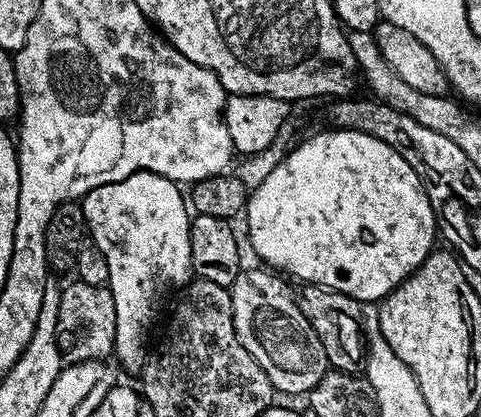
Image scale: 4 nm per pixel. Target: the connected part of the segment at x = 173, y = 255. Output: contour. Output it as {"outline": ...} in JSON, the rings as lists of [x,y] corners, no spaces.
{"outline":[[[133,173],[122,181],[95,187],[90,193],[84,194],[80,202],[81,210],[85,213],[88,236],[97,244],[98,251],[105,256],[105,269],[109,272],[107,287],[115,299],[113,353],[121,360],[122,367],[133,375],[140,374],[145,368],[145,328],[153,321],[157,300],[172,285],[188,286],[193,273],[189,235],[191,213],[187,208],[186,198],[177,189],[180,189],[178,182],[158,173]]]}

